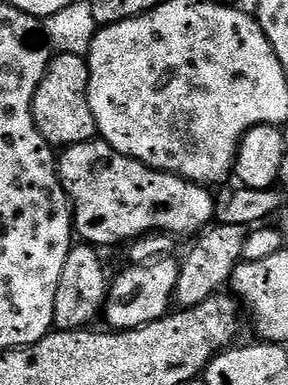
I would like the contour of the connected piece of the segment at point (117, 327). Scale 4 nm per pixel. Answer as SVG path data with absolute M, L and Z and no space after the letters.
M162 257L152 263L129 265L126 268L118 279L110 282L109 294L105 297L103 319L110 323L108 326L114 332L134 331L136 327L145 327L151 321L170 314L175 303L175 285L181 272L178 260L173 260L173 257Z

